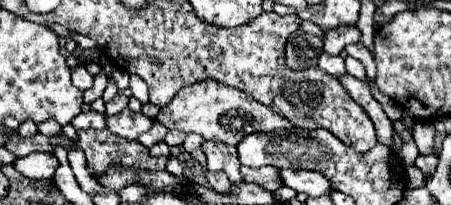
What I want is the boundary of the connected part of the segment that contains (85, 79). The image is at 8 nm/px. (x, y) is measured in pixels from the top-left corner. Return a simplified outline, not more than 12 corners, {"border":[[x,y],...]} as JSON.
{"border":[[83,65],[71,71],[71,79],[81,91],[93,85],[93,77]]}

